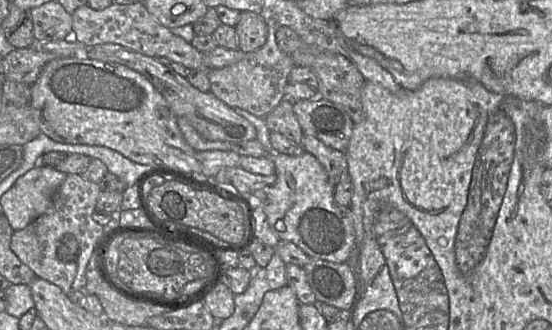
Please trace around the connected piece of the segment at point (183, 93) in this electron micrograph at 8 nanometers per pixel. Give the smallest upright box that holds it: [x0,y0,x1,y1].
[84,43,257,143]

